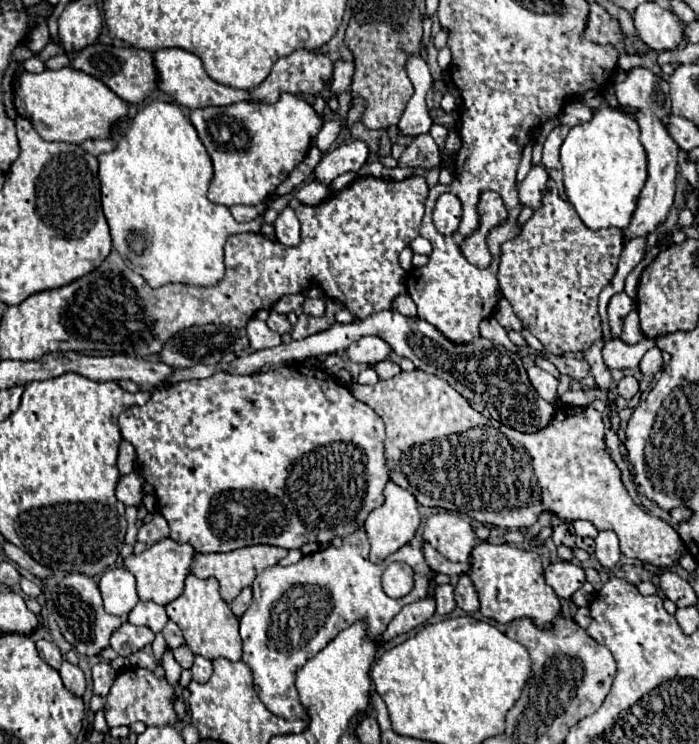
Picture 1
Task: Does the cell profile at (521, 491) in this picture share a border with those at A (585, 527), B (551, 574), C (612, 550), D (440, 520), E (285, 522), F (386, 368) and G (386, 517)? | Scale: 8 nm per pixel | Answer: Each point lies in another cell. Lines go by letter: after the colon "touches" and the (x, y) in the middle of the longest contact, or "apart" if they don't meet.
A: touches (589, 521)
B: apart
C: touches (616, 536)
D: touches (454, 510)
E: touches (382, 422)
F: touches (391, 376)
G: touches (406, 490)

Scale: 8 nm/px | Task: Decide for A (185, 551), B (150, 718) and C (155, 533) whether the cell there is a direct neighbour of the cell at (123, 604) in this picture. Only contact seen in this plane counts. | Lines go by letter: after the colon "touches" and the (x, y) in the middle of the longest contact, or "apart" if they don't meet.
A: touches (135, 580)
B: apart
C: apart

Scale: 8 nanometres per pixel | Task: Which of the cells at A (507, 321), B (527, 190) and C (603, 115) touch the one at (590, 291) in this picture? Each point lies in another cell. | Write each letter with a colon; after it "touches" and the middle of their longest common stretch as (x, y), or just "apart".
A: touches (514, 311)
B: touches (543, 195)
C: touches (588, 226)

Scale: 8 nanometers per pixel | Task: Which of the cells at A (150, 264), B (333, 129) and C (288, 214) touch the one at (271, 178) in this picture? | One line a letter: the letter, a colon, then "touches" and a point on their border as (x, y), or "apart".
A: touches (212, 165)
B: touches (320, 129)
C: apart

